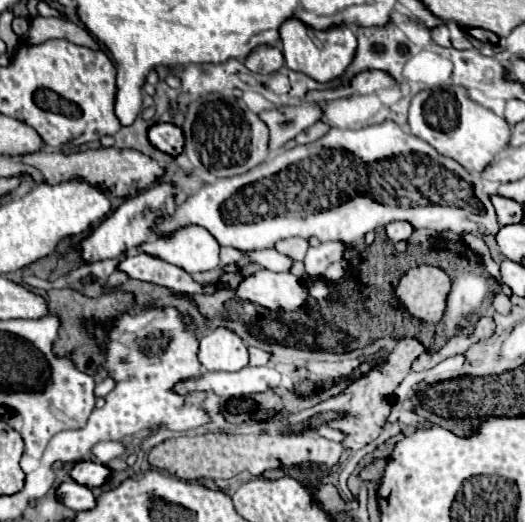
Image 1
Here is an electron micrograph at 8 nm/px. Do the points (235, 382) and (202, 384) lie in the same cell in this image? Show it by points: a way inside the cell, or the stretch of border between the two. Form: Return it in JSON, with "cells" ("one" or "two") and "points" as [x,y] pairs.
{"cells":"one","points":[[229,382]]}

